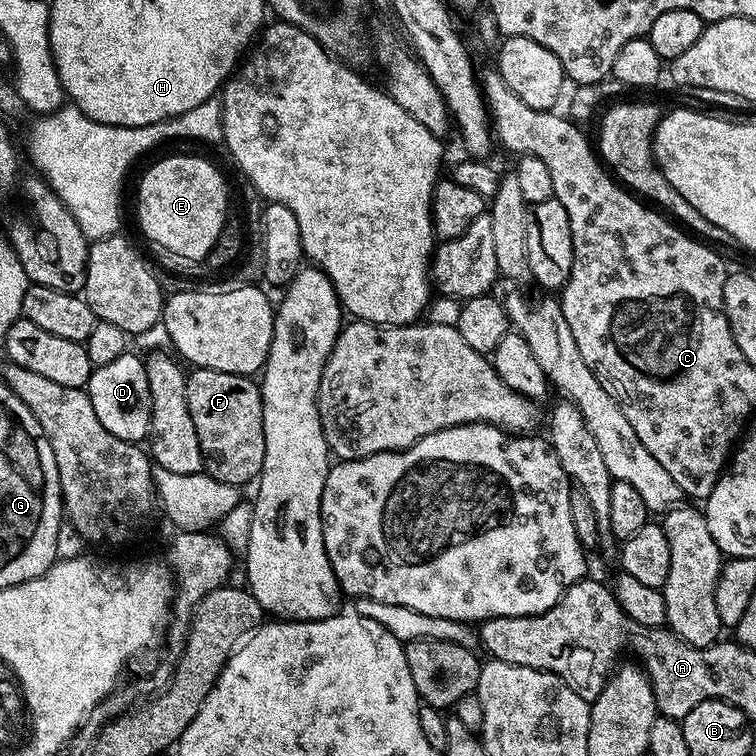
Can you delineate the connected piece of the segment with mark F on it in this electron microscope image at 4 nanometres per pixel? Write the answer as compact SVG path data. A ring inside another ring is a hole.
M193 367L186 376L186 402L204 455L204 471L218 482L244 486L262 470L266 438L262 430L262 398L252 376Z

